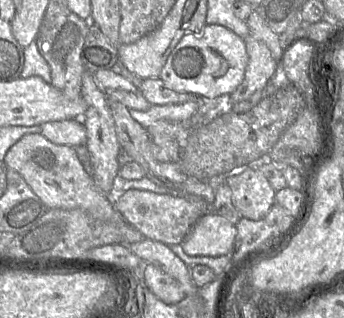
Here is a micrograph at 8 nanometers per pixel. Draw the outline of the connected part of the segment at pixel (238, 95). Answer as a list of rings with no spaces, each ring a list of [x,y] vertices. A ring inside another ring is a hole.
[[[249,34],[244,39],[248,63],[241,84],[230,94],[231,104],[249,98],[257,90],[263,90],[278,66],[268,47]]]

